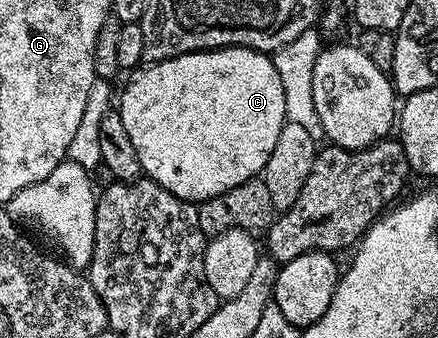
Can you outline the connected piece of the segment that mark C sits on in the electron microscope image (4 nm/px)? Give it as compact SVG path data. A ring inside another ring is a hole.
M224 46L221 50L199 50L196 54L182 54L169 60L161 60L150 64L143 64L130 75L123 95L118 95L117 109L125 129L129 132L129 140L133 140L133 148L137 152L137 160L141 160L143 174L151 181L161 184L173 196L186 202L200 203L213 196L221 196L229 192L229 188L237 188L237 184L245 184L245 180L260 177L277 145L277 136L281 136L281 128L287 121L285 112L285 88L281 88L281 76L277 76L274 61L264 51L250 50L244 46Z

